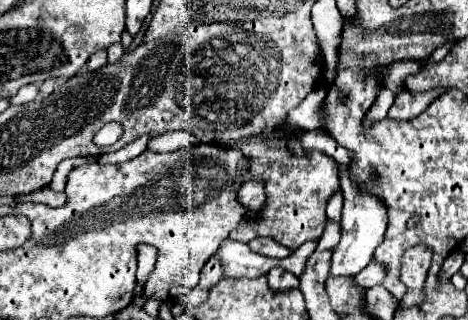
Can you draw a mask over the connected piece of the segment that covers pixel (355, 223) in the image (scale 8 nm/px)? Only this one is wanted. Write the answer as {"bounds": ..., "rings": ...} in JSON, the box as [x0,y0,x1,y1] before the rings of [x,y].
{"bounds":[332,165,386,277],"rings":[[[346,165],[340,167],[340,185],[344,193],[344,209],[342,209],[342,237],[340,243],[334,247],[332,255],[332,277],[354,277],[360,273],[372,259],[374,249],[382,243],[382,237],[386,233],[386,209],[374,201],[374,197],[358,197],[358,189],[354,189],[354,183],[350,181],[350,175],[346,173]]]}

